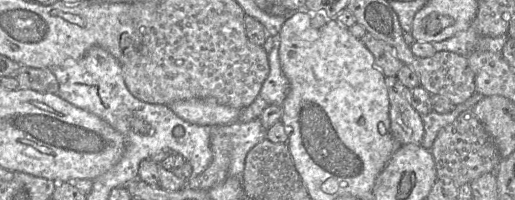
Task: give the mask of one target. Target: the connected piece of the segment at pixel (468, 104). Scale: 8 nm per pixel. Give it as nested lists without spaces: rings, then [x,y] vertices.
[[[475,92],[464,103],[456,105],[453,111],[449,113],[440,114],[433,110],[429,114],[422,116],[424,135],[421,141],[421,146],[430,150],[439,132],[444,127],[452,123],[461,112],[472,109],[484,97],[485,96],[483,96],[481,93]]]

